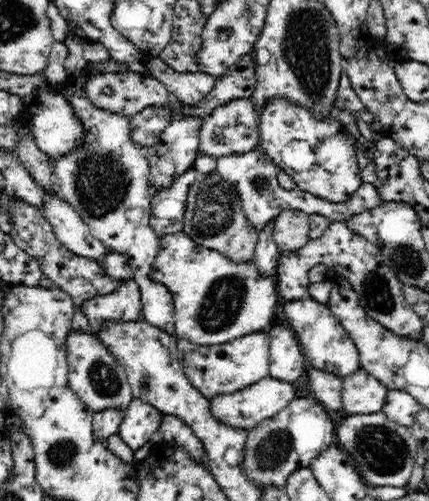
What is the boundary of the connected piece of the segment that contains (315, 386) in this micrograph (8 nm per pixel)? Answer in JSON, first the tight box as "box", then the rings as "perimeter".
{"box":[306,365,343,410],"perimeter":[[[307,365],[306,373],[316,400],[323,408],[342,410],[341,389],[343,378],[324,371],[316,370]]]}

